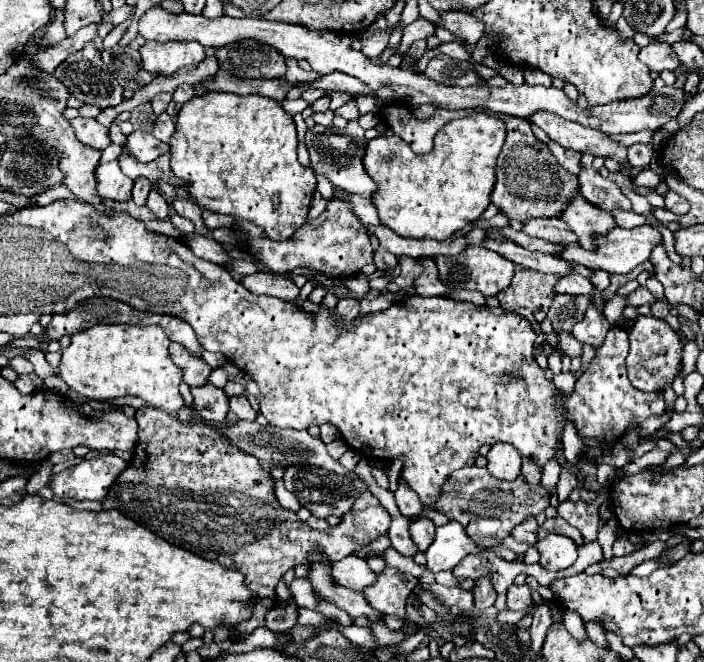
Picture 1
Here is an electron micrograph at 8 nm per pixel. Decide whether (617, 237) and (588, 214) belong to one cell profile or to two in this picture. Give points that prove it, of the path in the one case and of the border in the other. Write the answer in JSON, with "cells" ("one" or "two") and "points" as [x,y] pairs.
{"cells":"two","points":[[578,242],[583,245],[583,248],[594,249],[592,235],[607,233],[611,228],[614,228],[616,225]]}

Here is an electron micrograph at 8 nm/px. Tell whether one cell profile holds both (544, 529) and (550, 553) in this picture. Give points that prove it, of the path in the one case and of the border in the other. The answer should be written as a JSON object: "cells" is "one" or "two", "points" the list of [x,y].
{"cells":"two","points":[[540,539],[546,538],[549,534],[562,534],[567,538],[572,538],[578,545]]}

